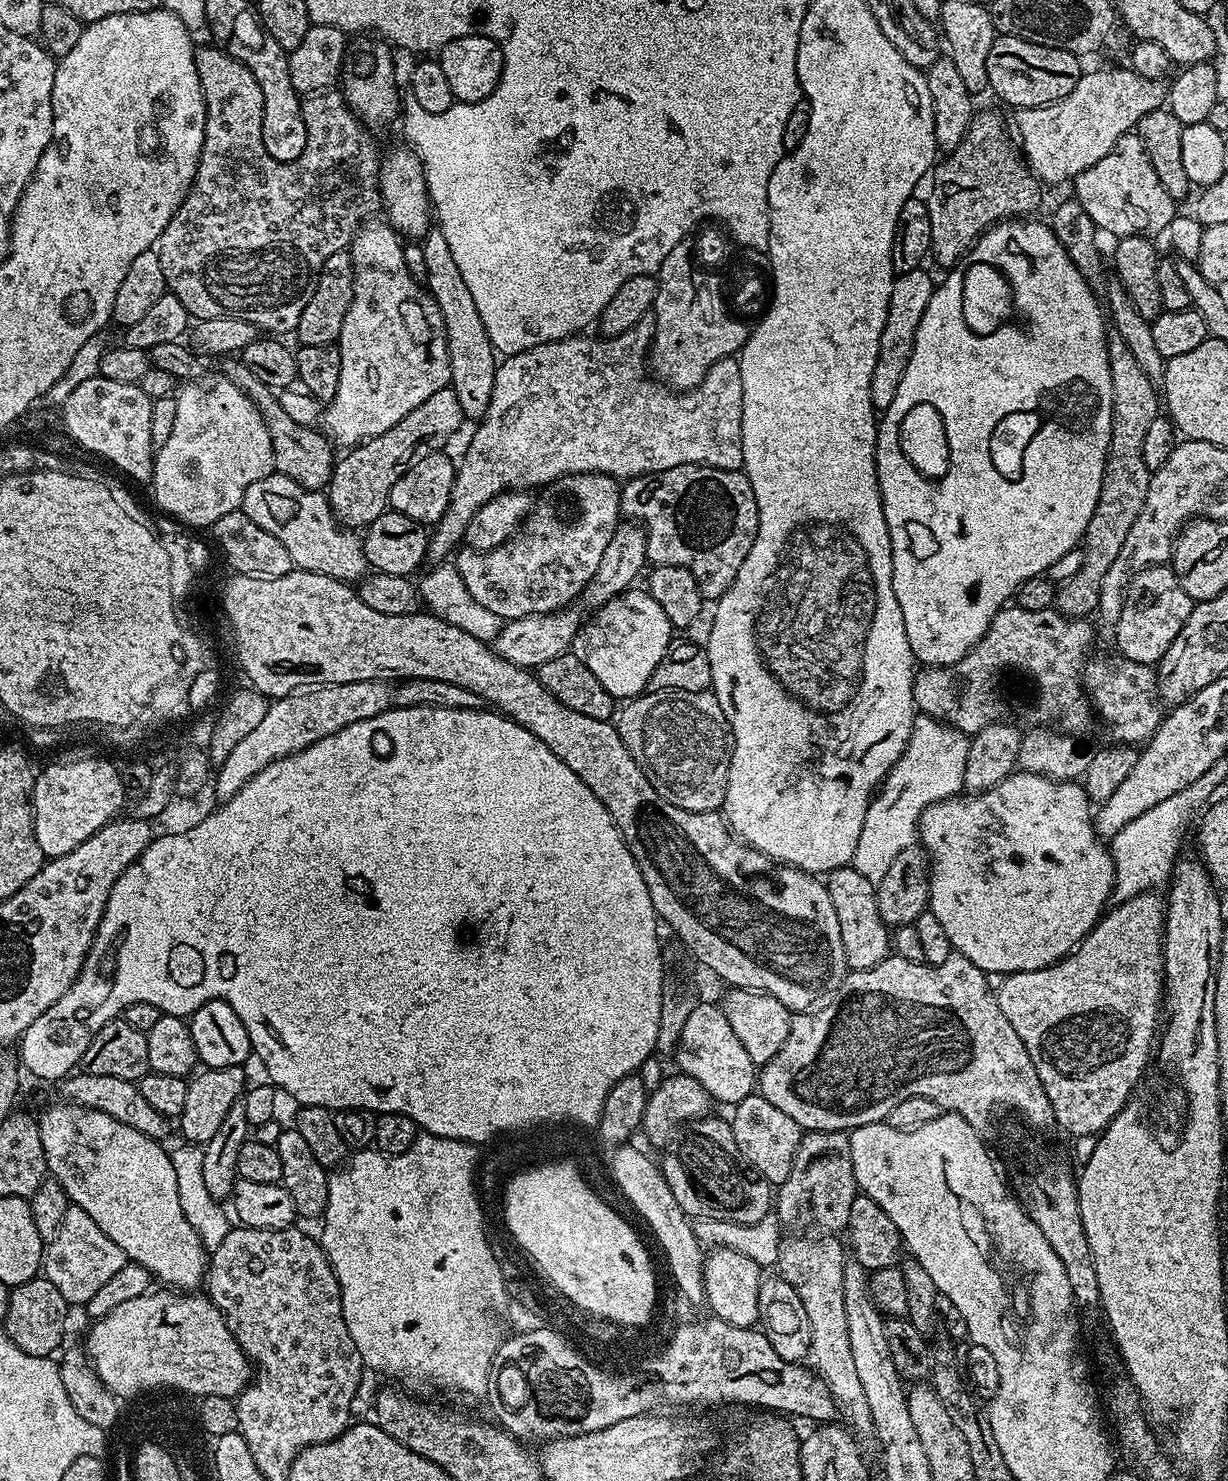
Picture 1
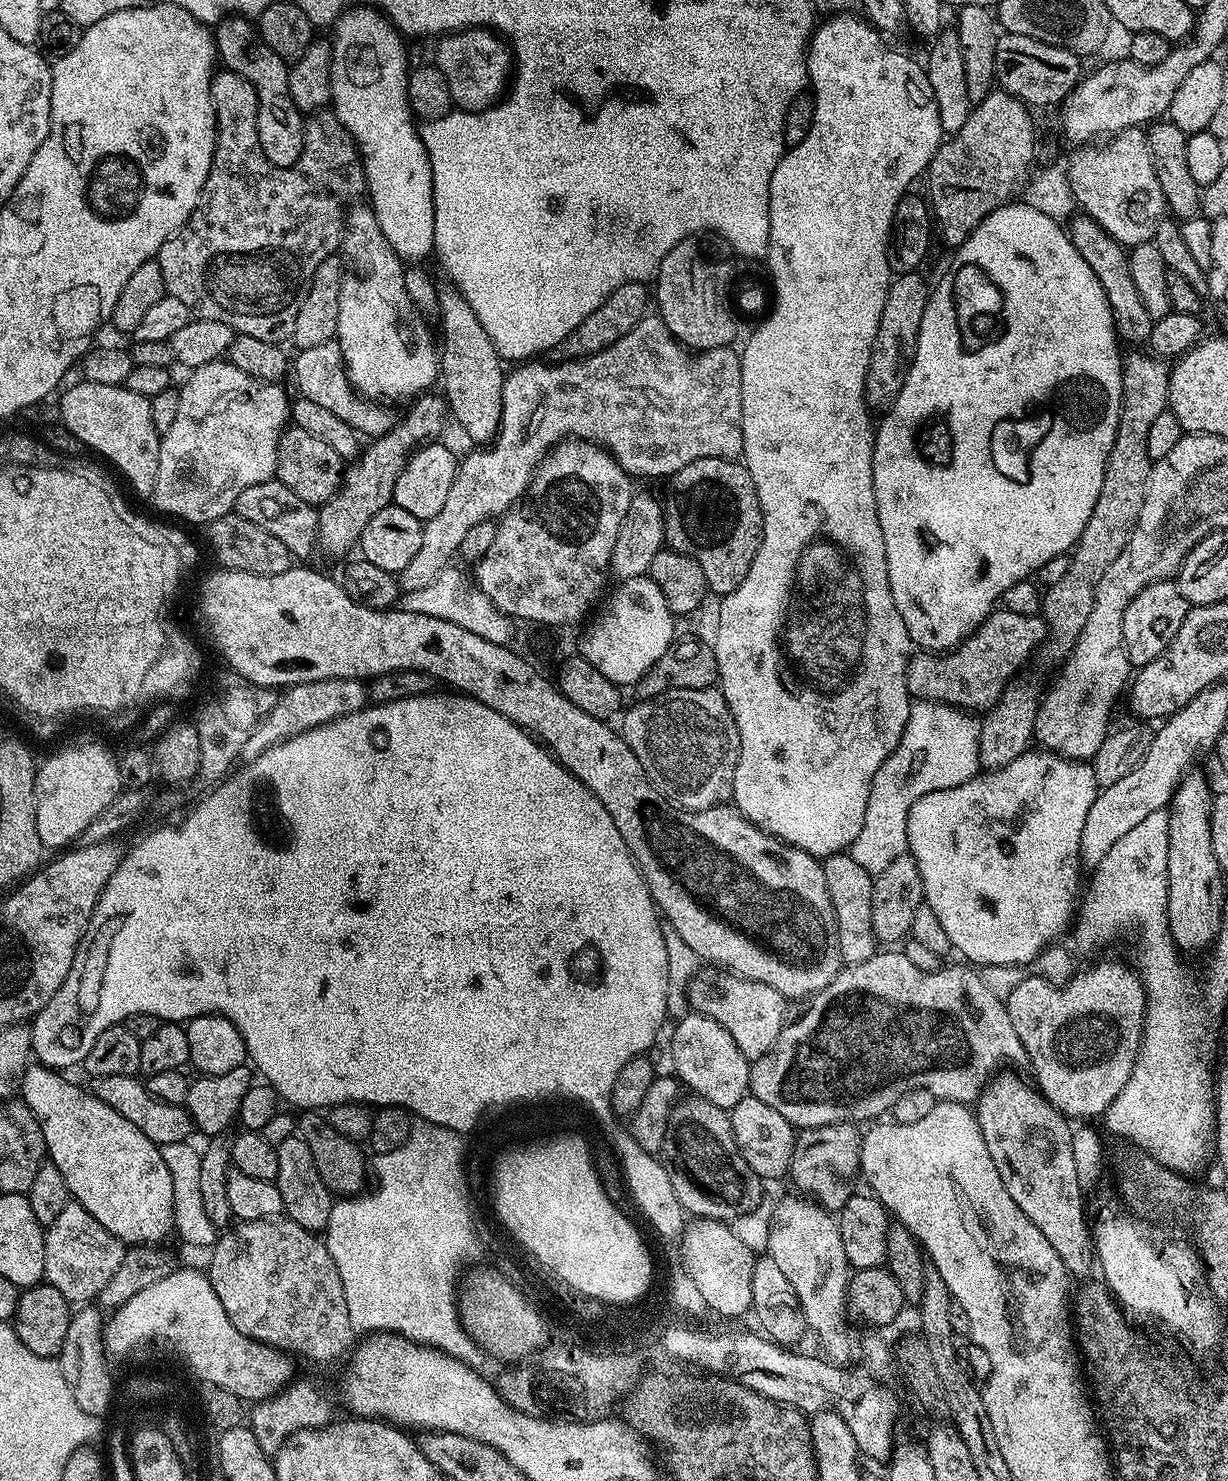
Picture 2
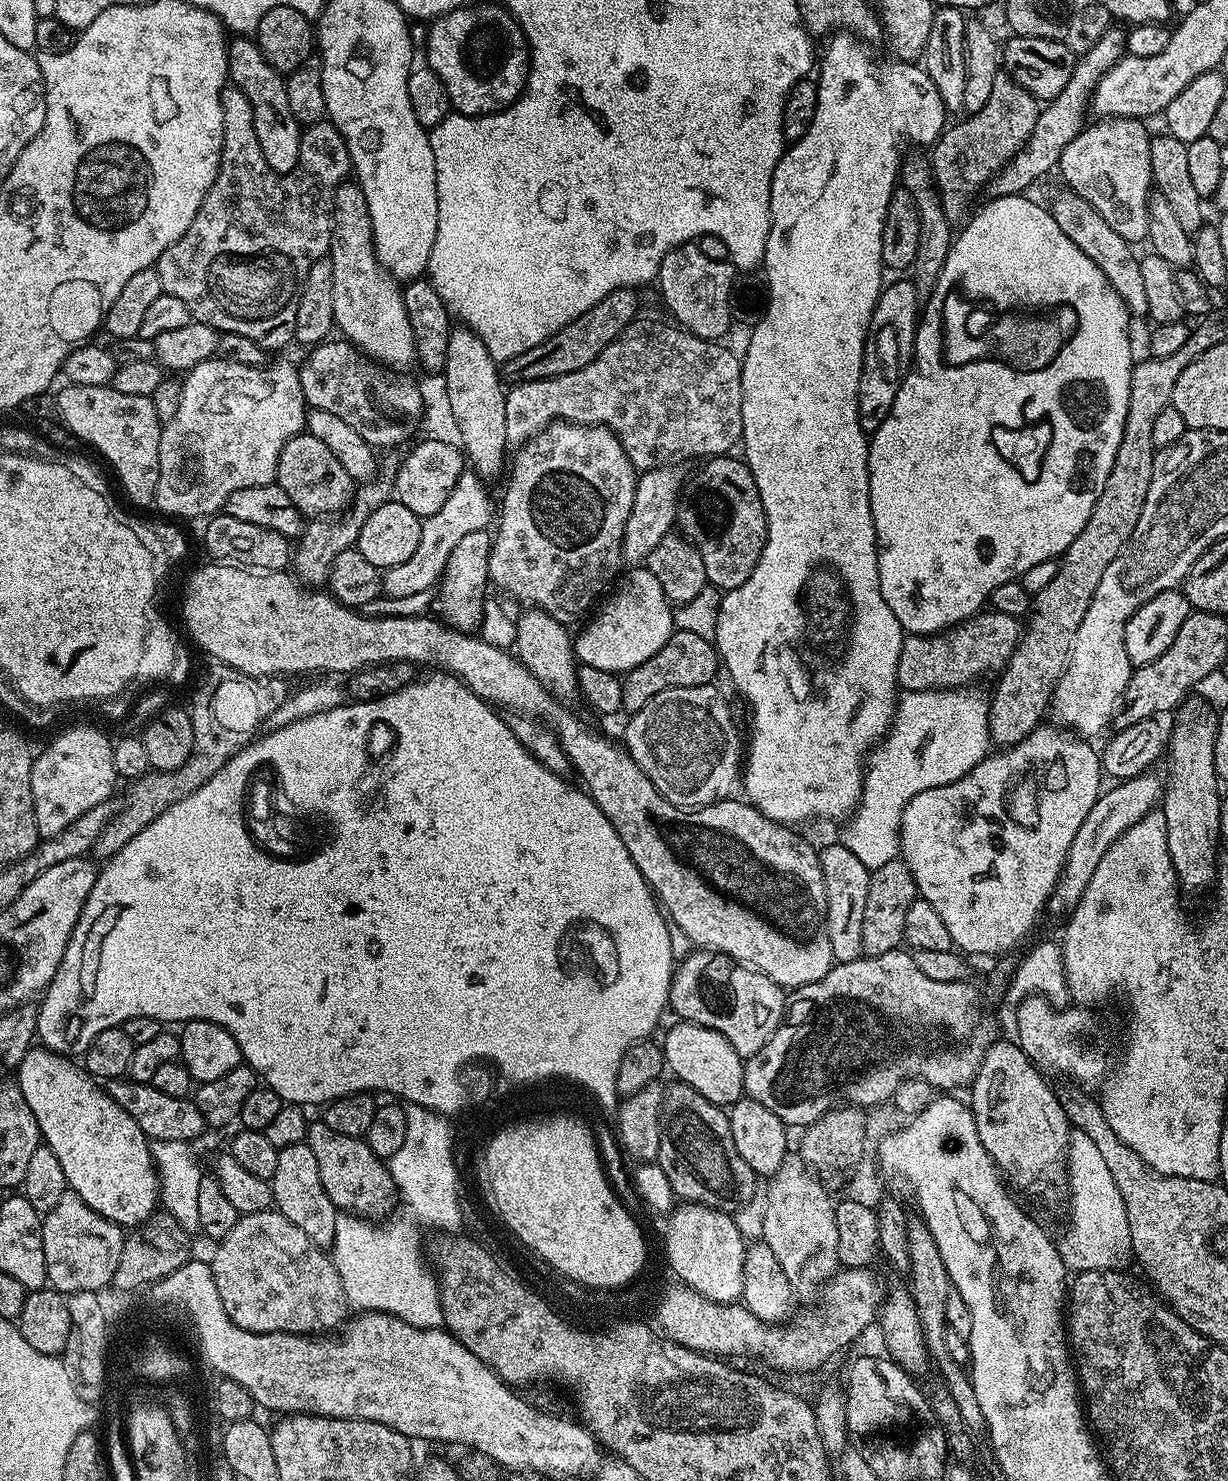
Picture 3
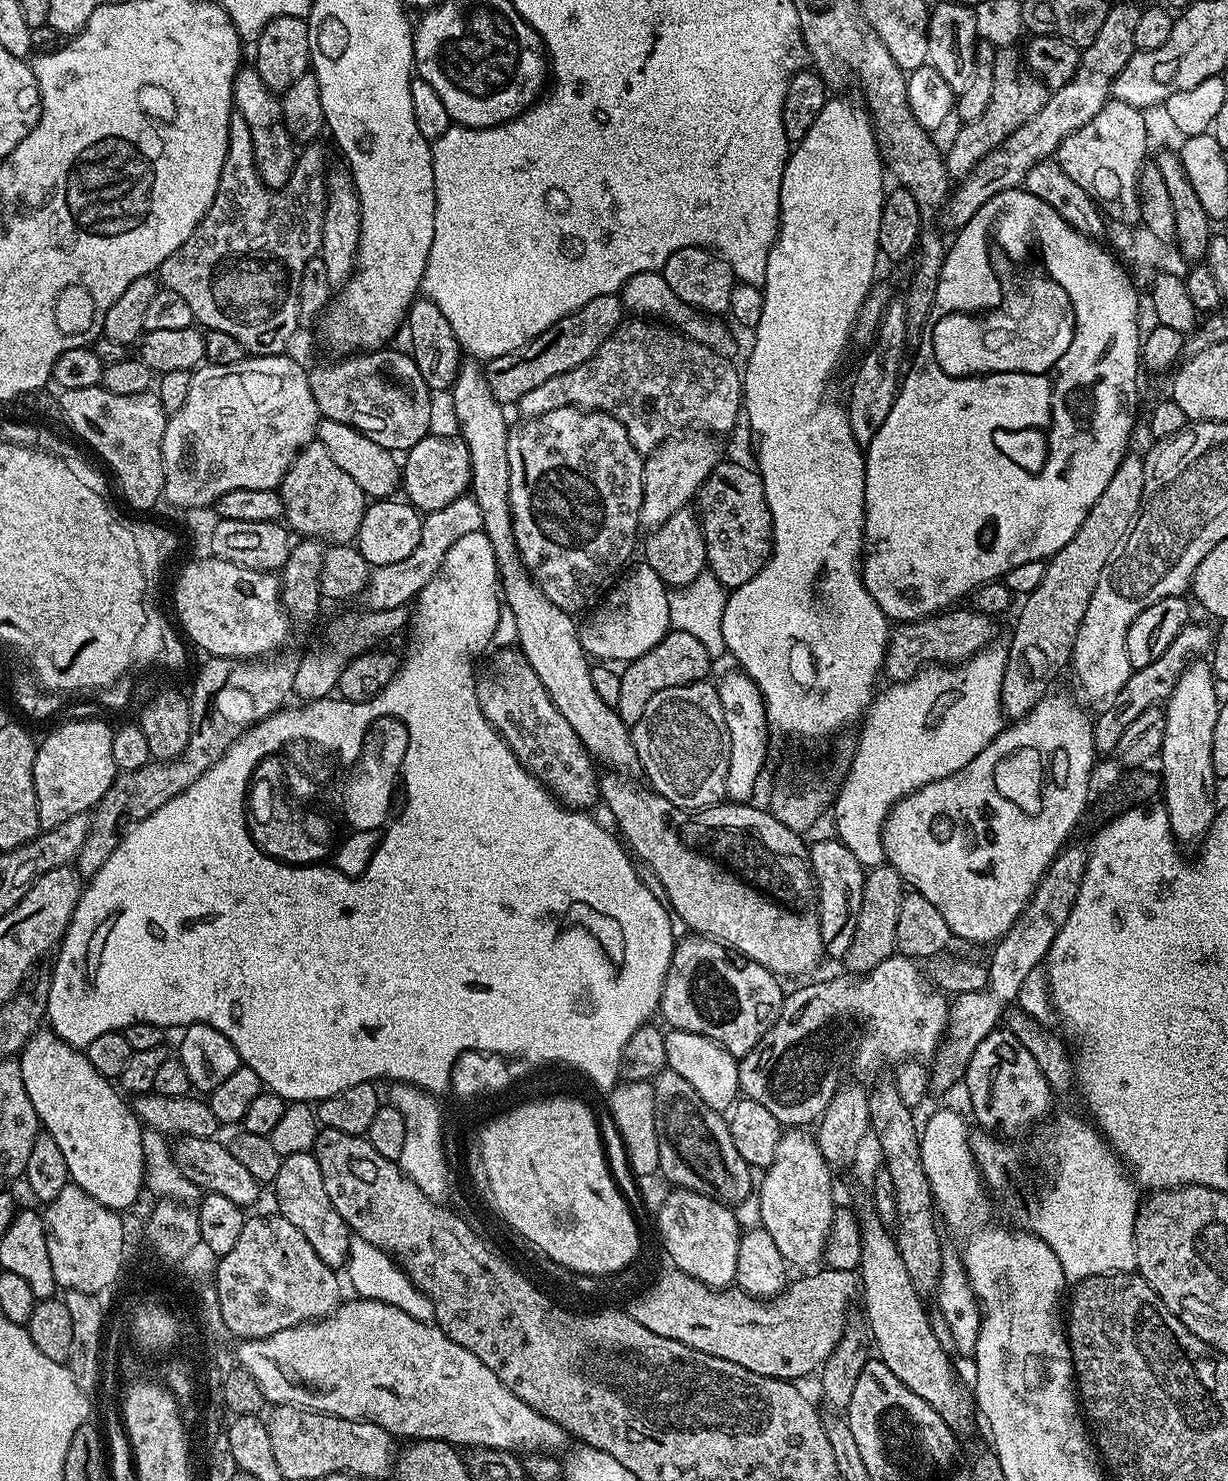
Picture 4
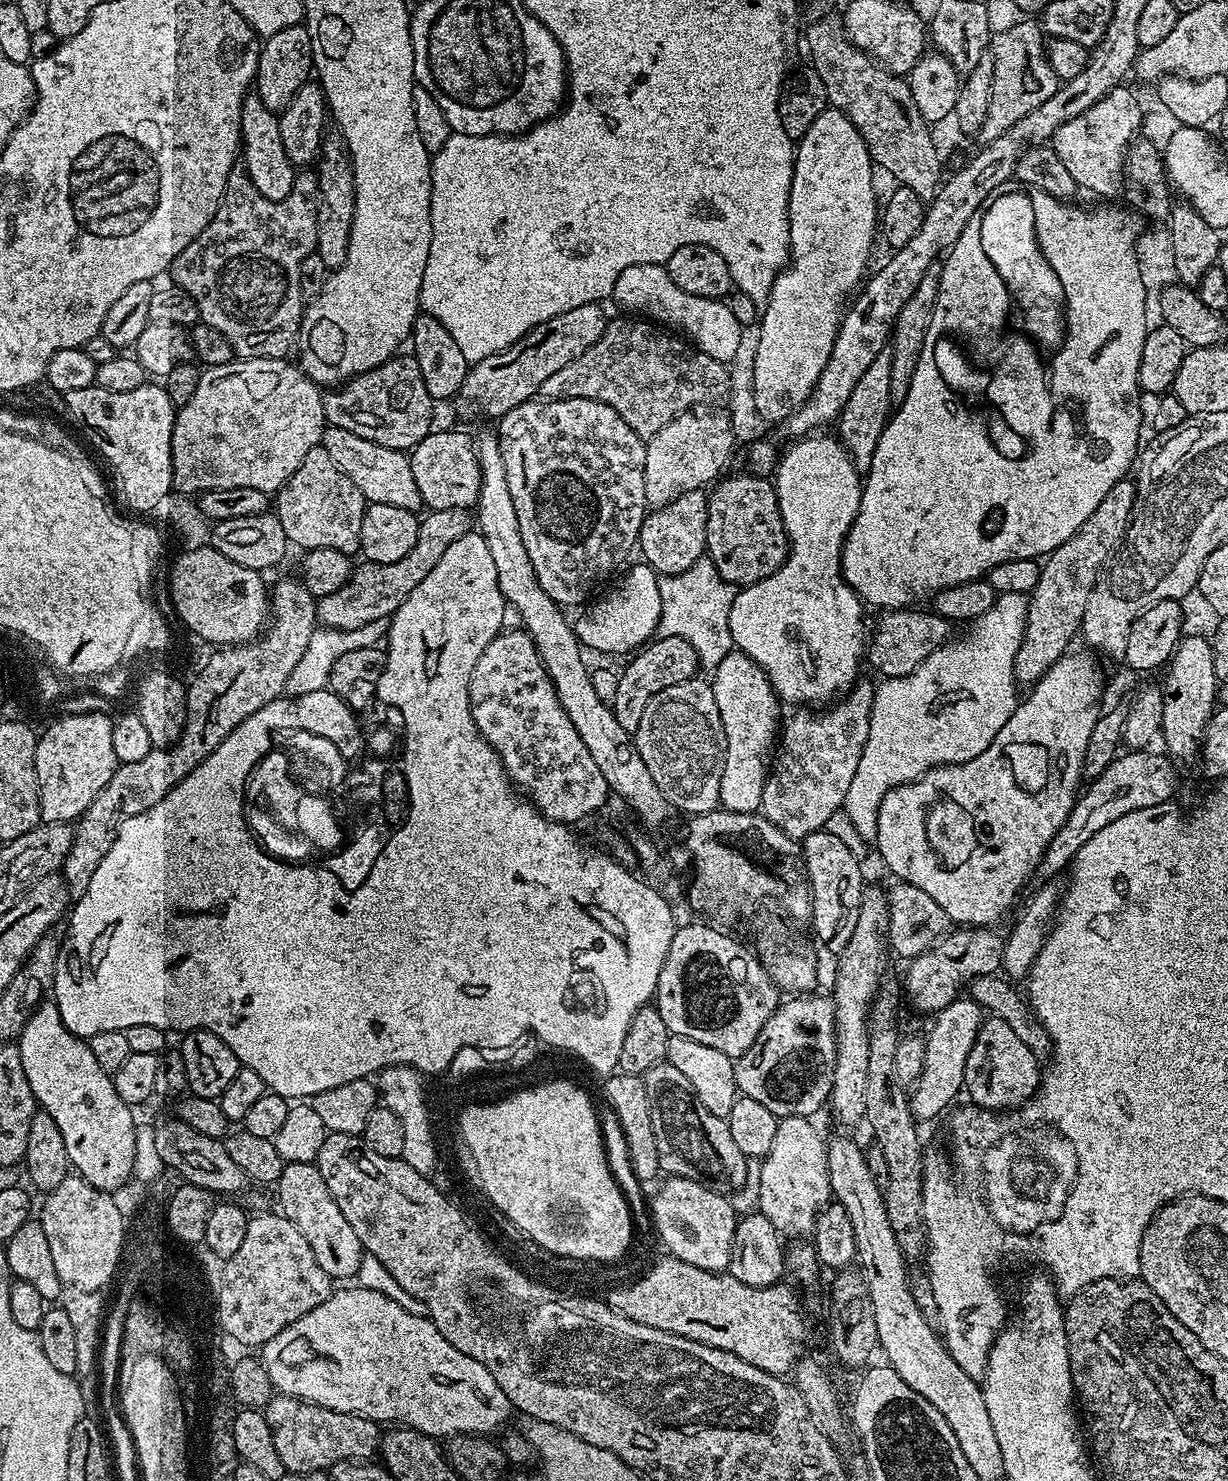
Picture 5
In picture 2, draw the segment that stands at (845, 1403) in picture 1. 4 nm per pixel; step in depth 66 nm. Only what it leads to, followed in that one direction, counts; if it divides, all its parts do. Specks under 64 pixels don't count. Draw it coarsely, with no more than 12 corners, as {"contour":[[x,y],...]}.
{"contour":[[775,1201],[766,1254],[833,1364],[852,1356],[837,1217]]}

